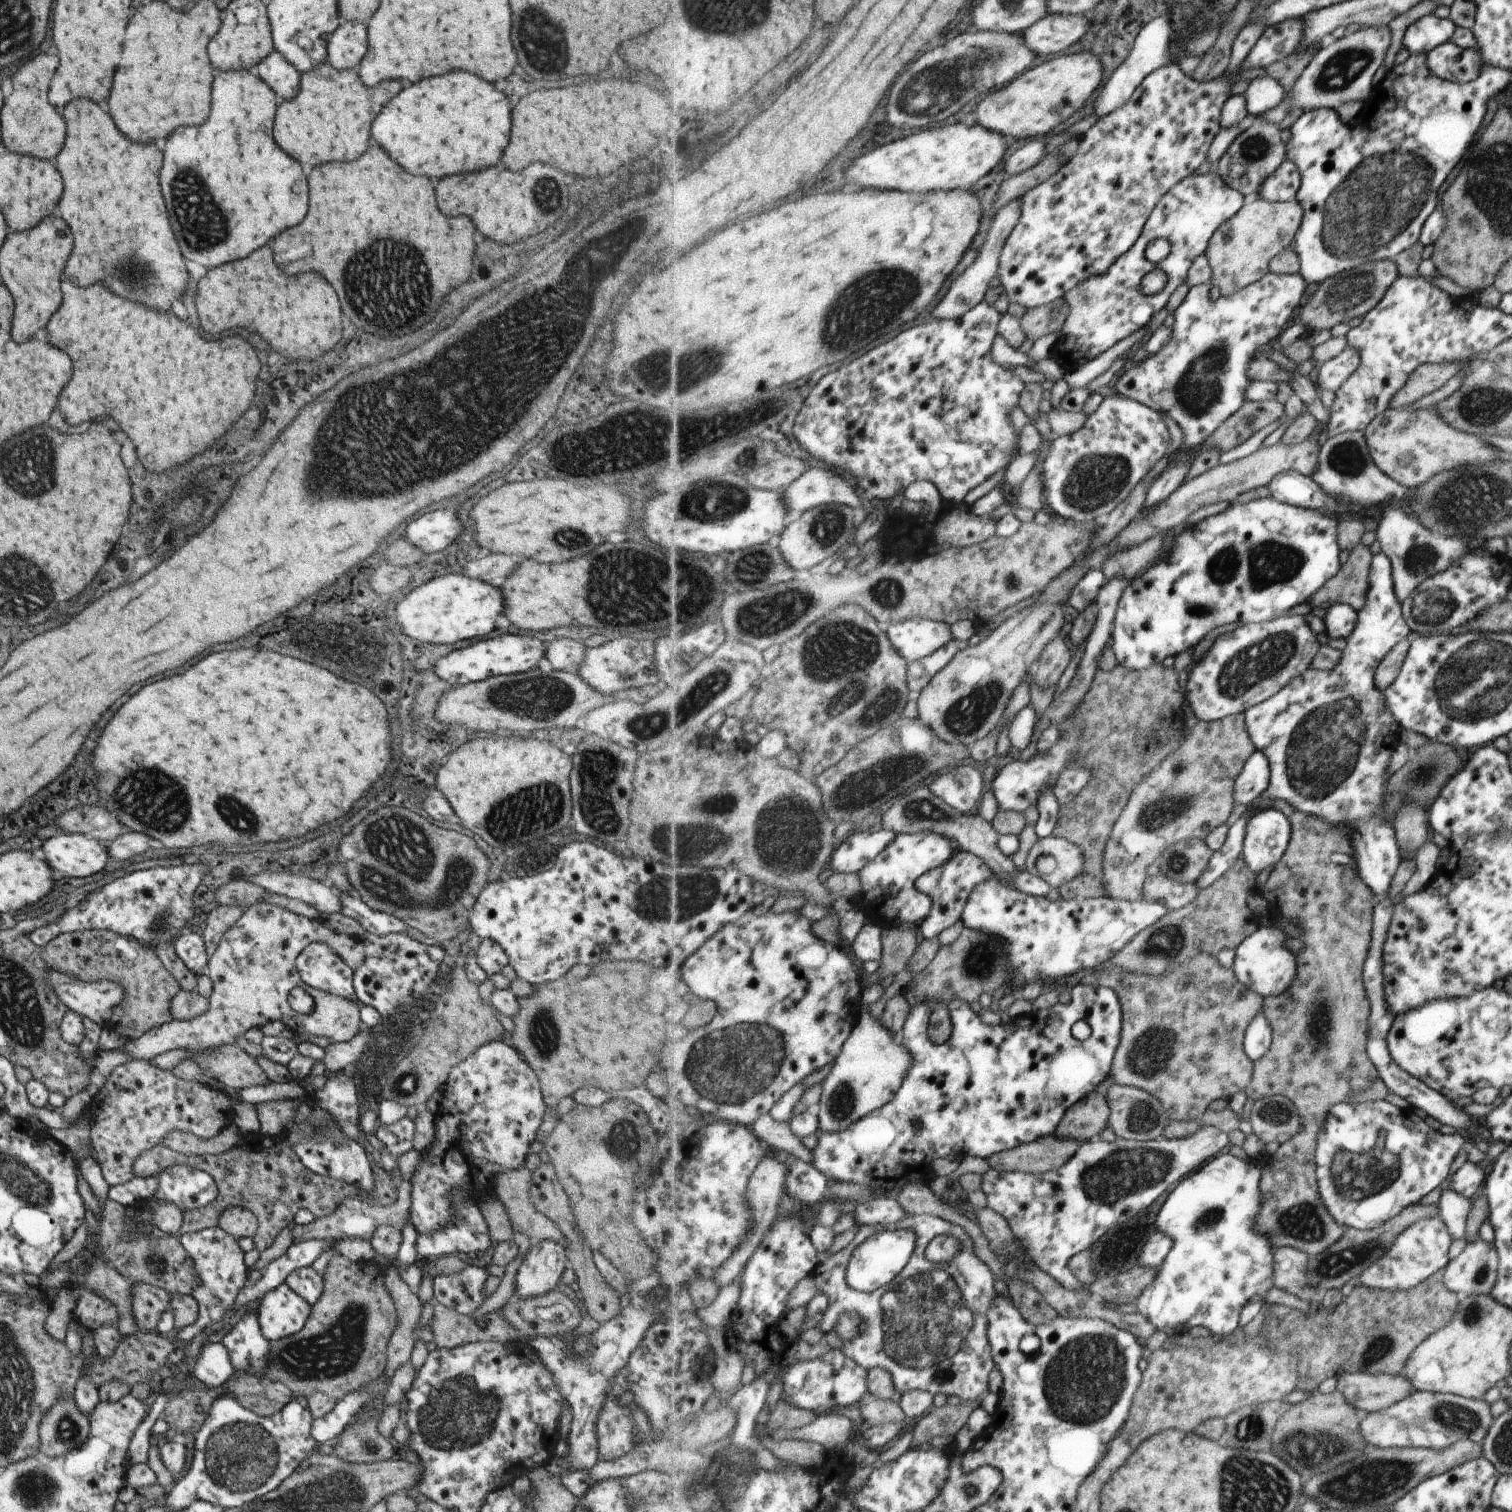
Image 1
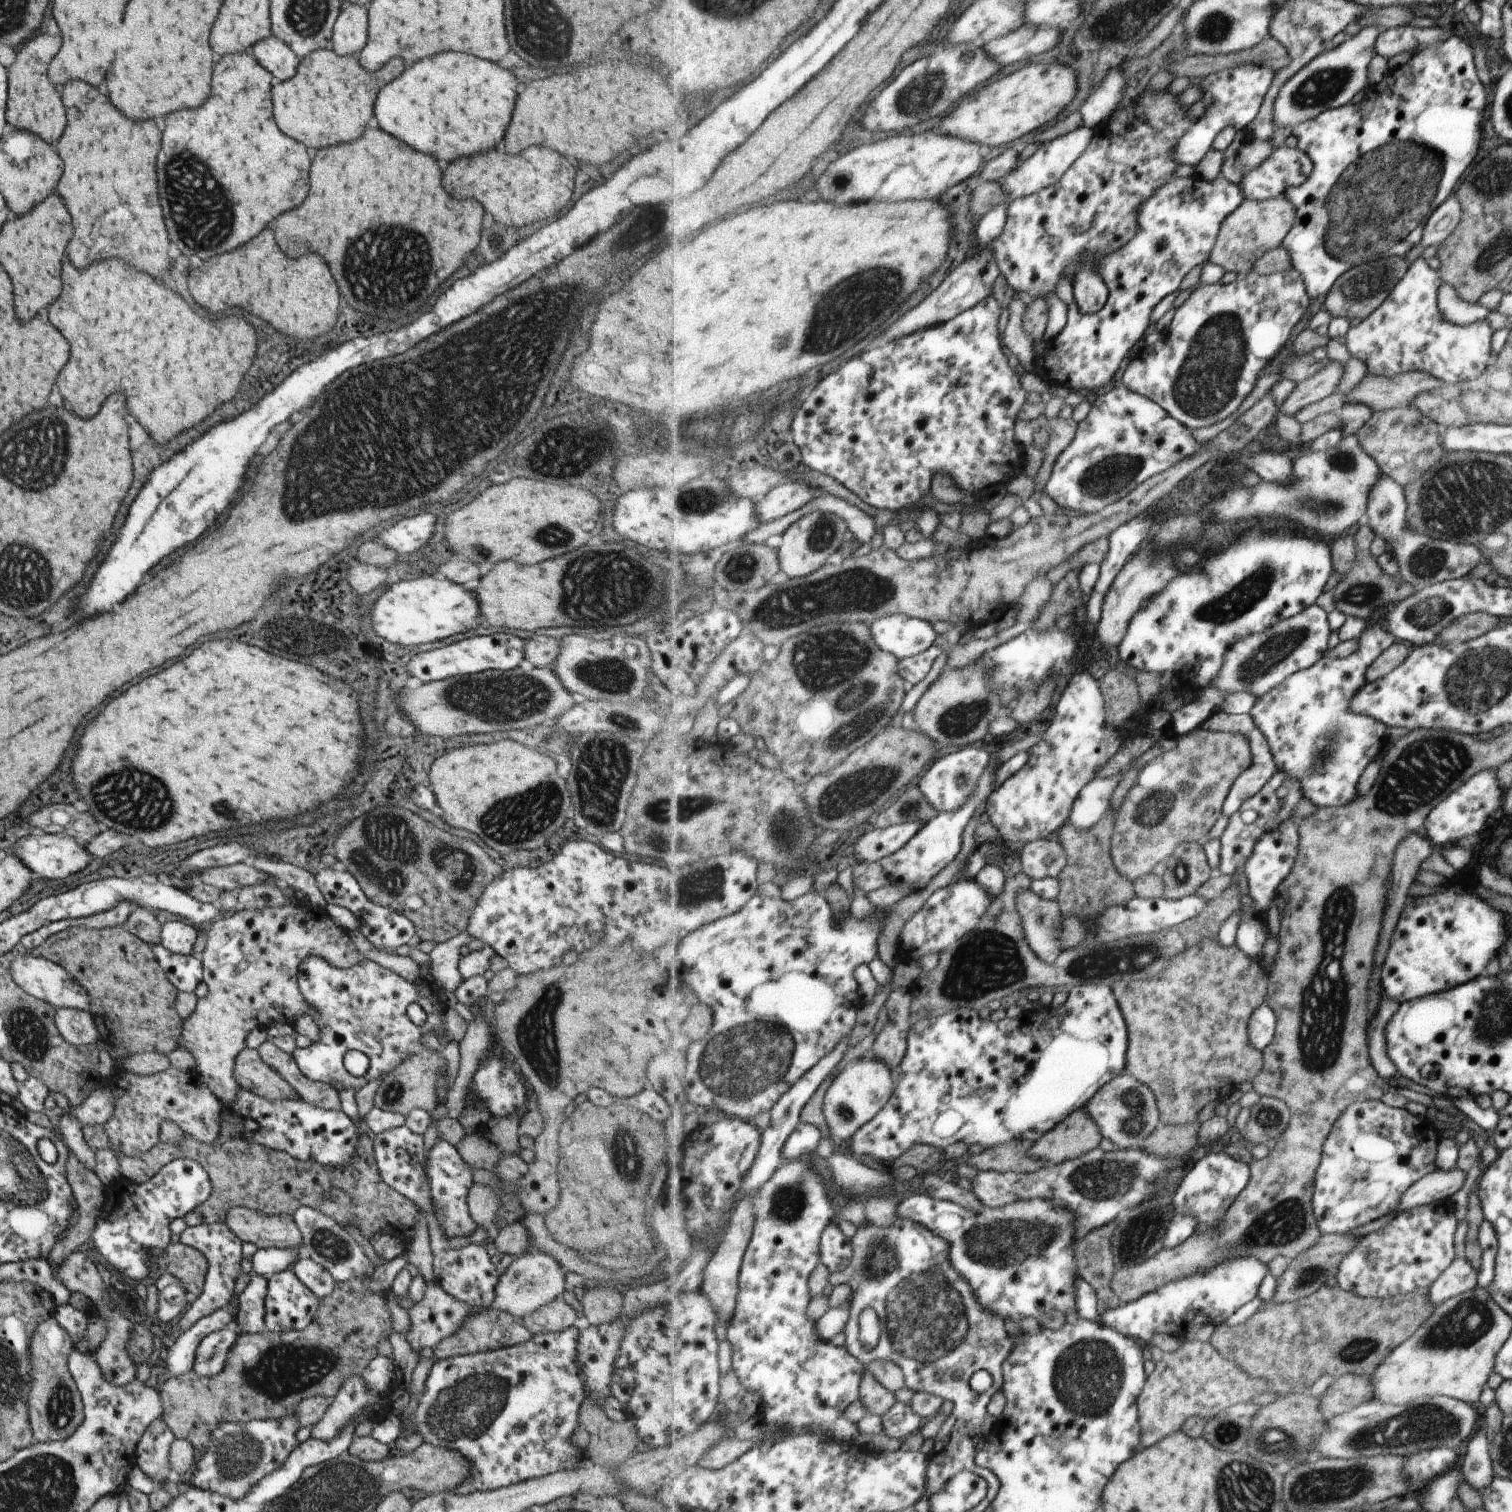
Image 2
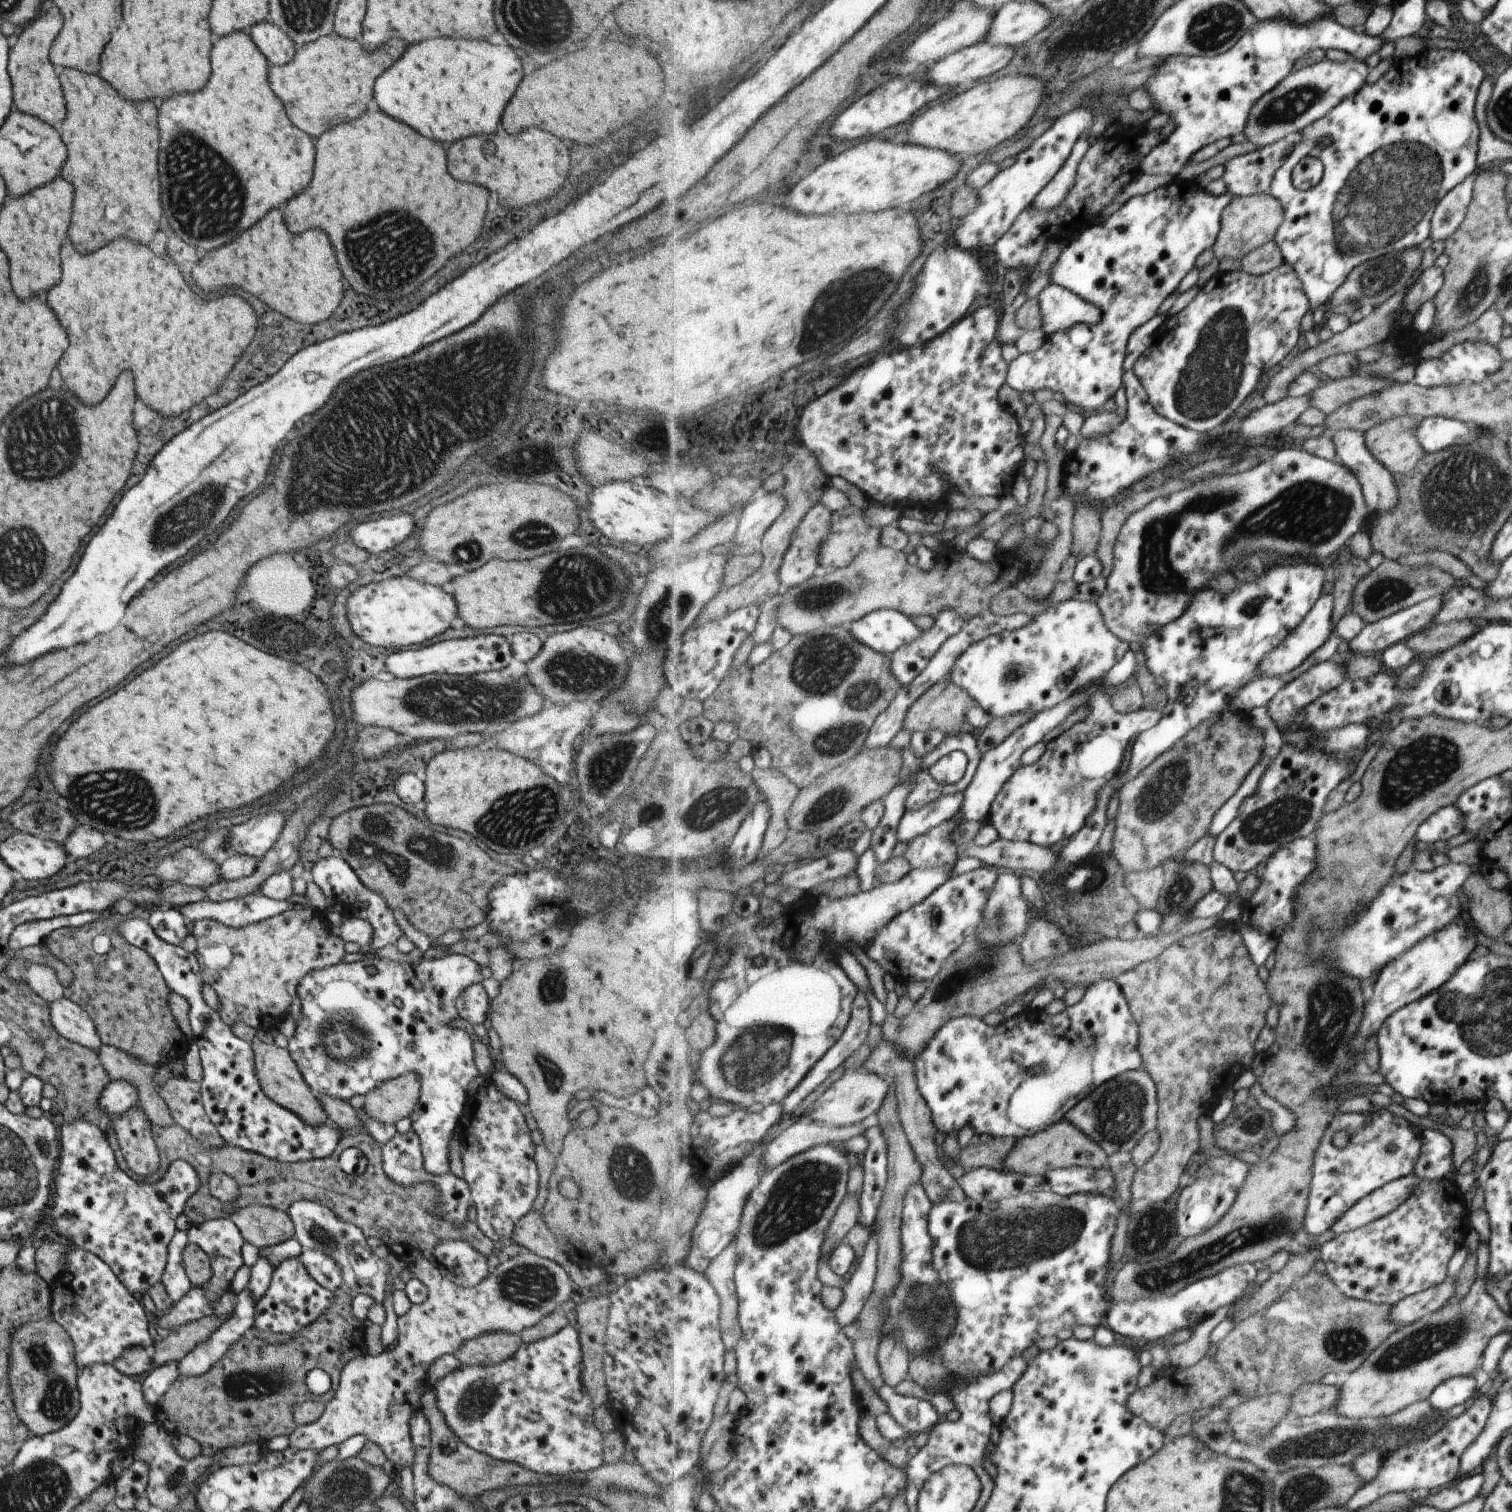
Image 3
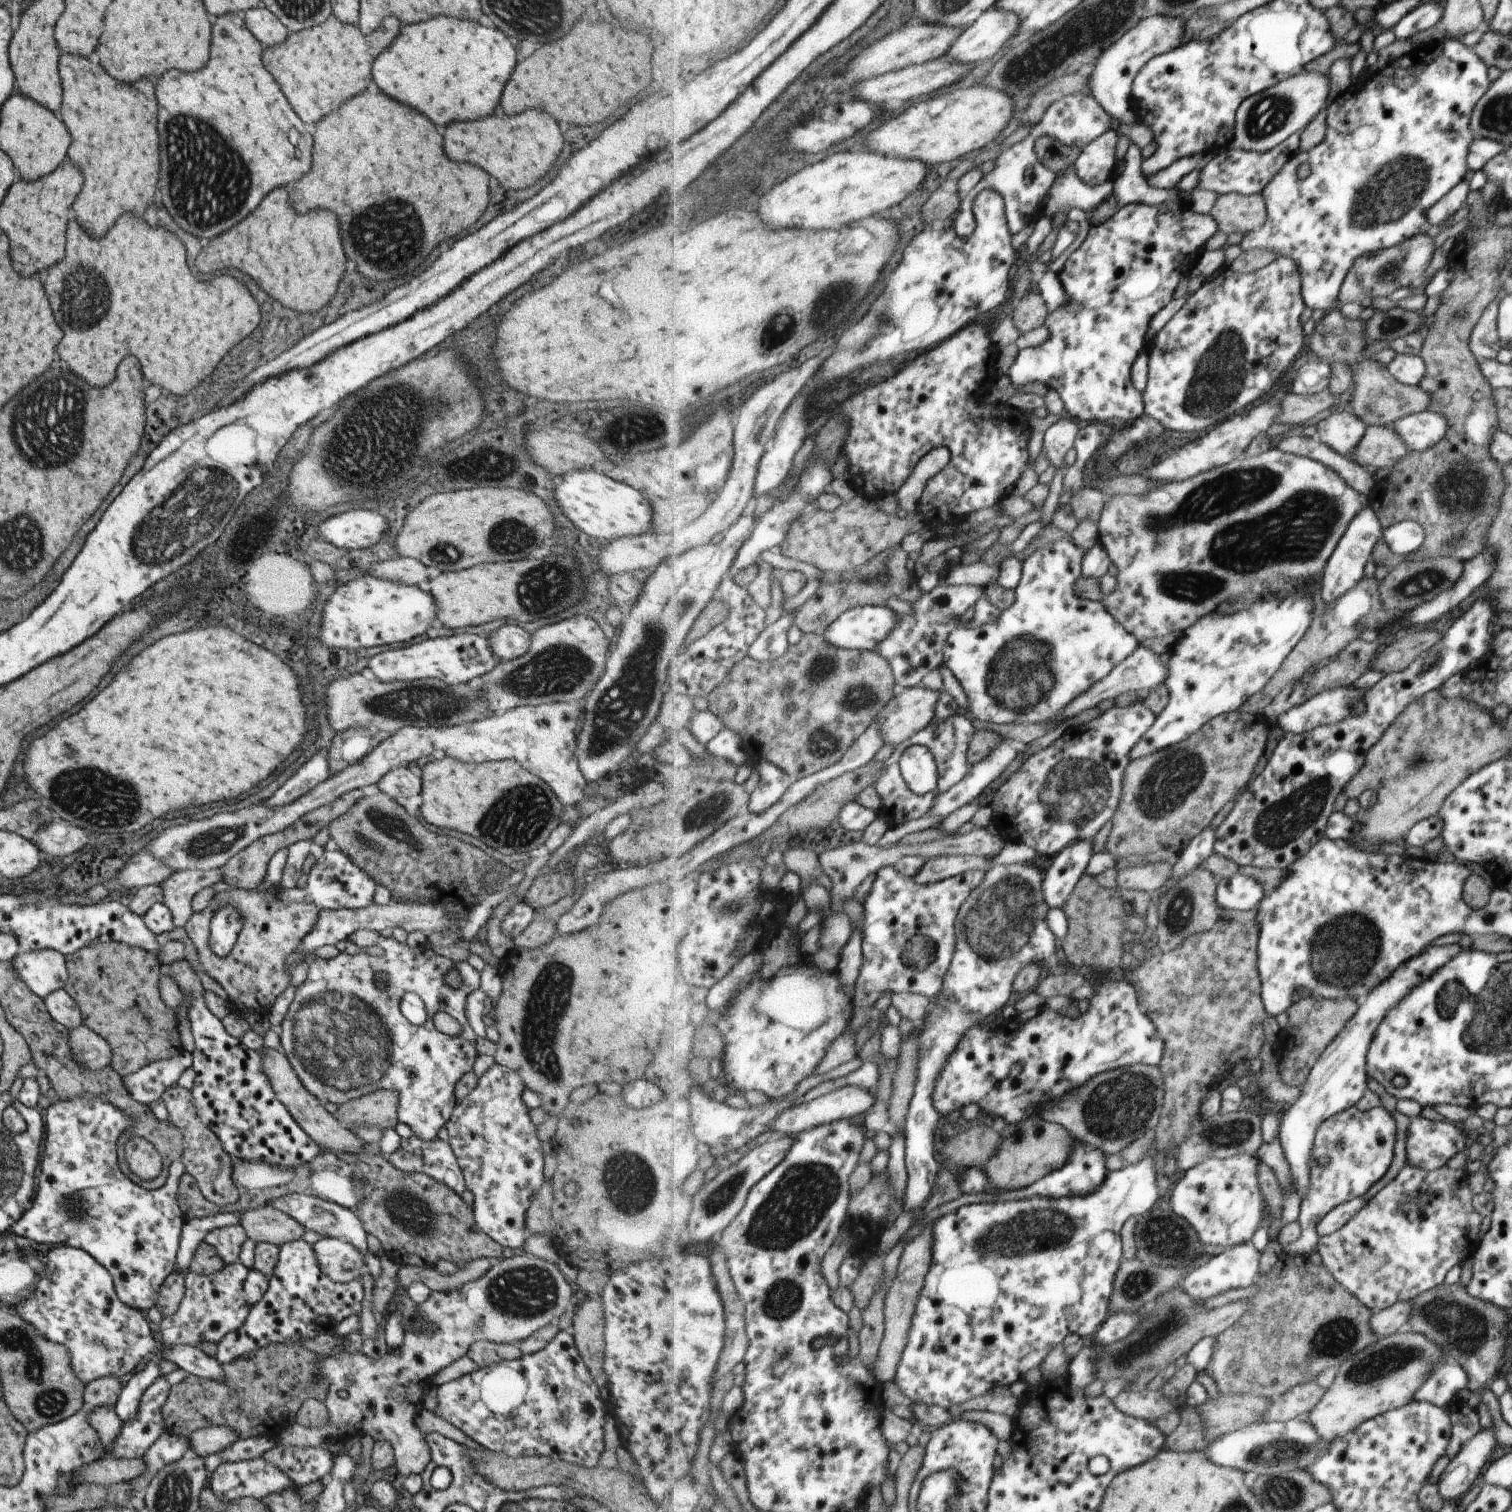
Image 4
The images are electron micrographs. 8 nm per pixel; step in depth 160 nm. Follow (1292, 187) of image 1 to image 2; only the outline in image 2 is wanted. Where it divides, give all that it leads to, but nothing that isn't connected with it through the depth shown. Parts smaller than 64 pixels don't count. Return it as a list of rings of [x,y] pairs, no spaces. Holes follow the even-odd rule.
[[[1283,146],[1277,148],[1260,168],[1248,173],[1241,188],[1246,199],[1265,201],[1305,184],[1313,172],[1312,159],[1304,151]]]

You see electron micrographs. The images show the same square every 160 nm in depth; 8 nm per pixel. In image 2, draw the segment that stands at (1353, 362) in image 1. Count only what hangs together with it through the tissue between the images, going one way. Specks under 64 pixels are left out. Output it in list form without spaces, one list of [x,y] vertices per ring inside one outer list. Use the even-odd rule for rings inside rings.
[[[1331,360],[1319,374],[1299,383],[1293,394],[1281,404],[1281,412],[1294,417],[1302,408],[1334,394],[1342,377],[1343,367],[1339,362]]]

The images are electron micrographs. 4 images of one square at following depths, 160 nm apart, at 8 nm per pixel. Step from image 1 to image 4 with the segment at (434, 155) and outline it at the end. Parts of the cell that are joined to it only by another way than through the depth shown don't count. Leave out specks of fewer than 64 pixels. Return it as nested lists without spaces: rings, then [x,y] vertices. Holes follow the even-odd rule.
[[[439,16],[403,28],[399,32],[399,38],[395,38],[395,42],[375,58],[371,76],[385,96],[417,110],[419,114],[429,118],[435,126],[445,126],[449,122],[479,120],[493,114],[499,102],[499,94],[505,86],[505,80],[513,72],[513,68],[515,68],[515,48],[503,36],[503,32],[483,28],[479,24],[465,20]]]

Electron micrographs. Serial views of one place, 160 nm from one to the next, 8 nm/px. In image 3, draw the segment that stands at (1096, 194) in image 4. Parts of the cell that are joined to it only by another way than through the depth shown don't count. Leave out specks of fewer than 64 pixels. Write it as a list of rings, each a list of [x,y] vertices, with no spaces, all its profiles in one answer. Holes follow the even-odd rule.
[[[1085,138],[1076,140],[1073,152],[1069,155],[1063,168],[1057,176],[1039,193],[1034,200],[1033,207],[1044,211],[1055,212],[1056,208],[1066,201],[1069,191],[1075,186],[1078,166],[1081,166],[1085,154],[1089,152],[1091,144]]]

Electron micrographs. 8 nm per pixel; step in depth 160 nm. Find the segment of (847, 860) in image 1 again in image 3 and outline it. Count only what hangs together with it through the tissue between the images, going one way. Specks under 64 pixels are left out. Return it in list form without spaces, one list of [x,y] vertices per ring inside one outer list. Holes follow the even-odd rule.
[[[963,792],[943,794],[920,810],[907,811],[897,828],[899,842],[910,844],[915,838],[928,834],[941,823],[955,818],[964,809],[964,804],[965,794]]]

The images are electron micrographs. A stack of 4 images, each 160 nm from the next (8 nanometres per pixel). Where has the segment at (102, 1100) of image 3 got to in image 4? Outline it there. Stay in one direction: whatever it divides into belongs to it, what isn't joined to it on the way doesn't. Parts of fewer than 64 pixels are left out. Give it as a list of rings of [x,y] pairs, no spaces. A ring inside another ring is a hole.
[[[183,1050],[173,1058],[147,1063],[145,1067],[121,1078],[125,1092],[134,1102],[148,1106],[160,1099],[165,1088],[173,1087],[183,1070],[191,1067],[191,1054]]]

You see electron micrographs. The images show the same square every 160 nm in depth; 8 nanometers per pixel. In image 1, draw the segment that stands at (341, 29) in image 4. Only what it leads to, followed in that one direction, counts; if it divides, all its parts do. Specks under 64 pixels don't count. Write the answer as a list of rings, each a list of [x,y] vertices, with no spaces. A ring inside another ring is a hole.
[[[327,62],[301,73],[299,94],[283,102],[273,120],[273,140],[301,166],[321,166],[325,162],[357,160],[369,146],[369,124],[377,112],[401,92],[399,82],[381,82],[365,88],[355,69],[335,70]]]

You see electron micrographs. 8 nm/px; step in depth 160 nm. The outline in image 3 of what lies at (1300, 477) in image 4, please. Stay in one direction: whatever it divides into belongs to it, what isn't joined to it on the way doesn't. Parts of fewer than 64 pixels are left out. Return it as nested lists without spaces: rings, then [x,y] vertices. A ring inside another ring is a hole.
[[[1303,448],[1275,450],[1271,460],[1255,468],[1203,478],[1130,514],[1116,538],[1112,573],[1097,603],[1105,622],[1119,638],[1129,643],[1146,643],[1169,622],[1183,617],[1193,606],[1193,596],[1201,592],[1209,578],[1217,572],[1227,572],[1229,564],[1233,568],[1245,552],[1277,550],[1289,556],[1329,558],[1359,530],[1367,510],[1355,472],[1343,463],[1317,457]]]

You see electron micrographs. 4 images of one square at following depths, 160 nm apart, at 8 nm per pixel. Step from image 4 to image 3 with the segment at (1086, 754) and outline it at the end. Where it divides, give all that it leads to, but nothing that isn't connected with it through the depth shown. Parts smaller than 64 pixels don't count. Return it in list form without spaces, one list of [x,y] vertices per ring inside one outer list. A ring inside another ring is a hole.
[[[1097,692],[1087,706],[1091,710],[1085,722],[1075,724],[1071,730],[1063,732],[1063,736],[1049,742],[1049,748],[1039,762],[1021,766],[1009,780],[993,802],[989,822],[997,828],[1000,839],[1007,841],[1025,841],[1039,846],[1055,846],[1063,840],[1070,841],[1088,825],[1089,818],[1096,813],[1097,796],[1105,786],[1117,776],[1123,753],[1129,746],[1131,738],[1137,738],[1145,731],[1153,729],[1163,718],[1163,711],[1140,709],[1136,712],[1121,714],[1113,708],[1111,696],[1105,692]]]

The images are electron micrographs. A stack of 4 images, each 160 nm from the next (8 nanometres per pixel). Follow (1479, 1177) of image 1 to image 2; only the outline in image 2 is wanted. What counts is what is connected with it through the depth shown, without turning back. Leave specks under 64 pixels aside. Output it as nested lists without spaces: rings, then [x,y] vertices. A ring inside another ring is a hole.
[[[1458,1167],[1449,1172],[1434,1171],[1425,1174],[1417,1182],[1413,1182],[1403,1196],[1399,1198],[1397,1206],[1389,1214],[1409,1210],[1420,1205],[1434,1205],[1438,1201],[1448,1200],[1462,1186],[1466,1178],[1465,1172]]]

